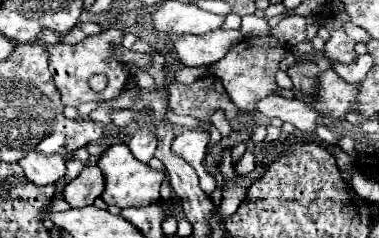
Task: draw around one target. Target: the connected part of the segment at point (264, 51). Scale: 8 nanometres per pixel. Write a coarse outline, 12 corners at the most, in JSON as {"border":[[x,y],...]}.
{"border":[[242,40],[210,68],[244,114],[274,94],[284,46]]}

